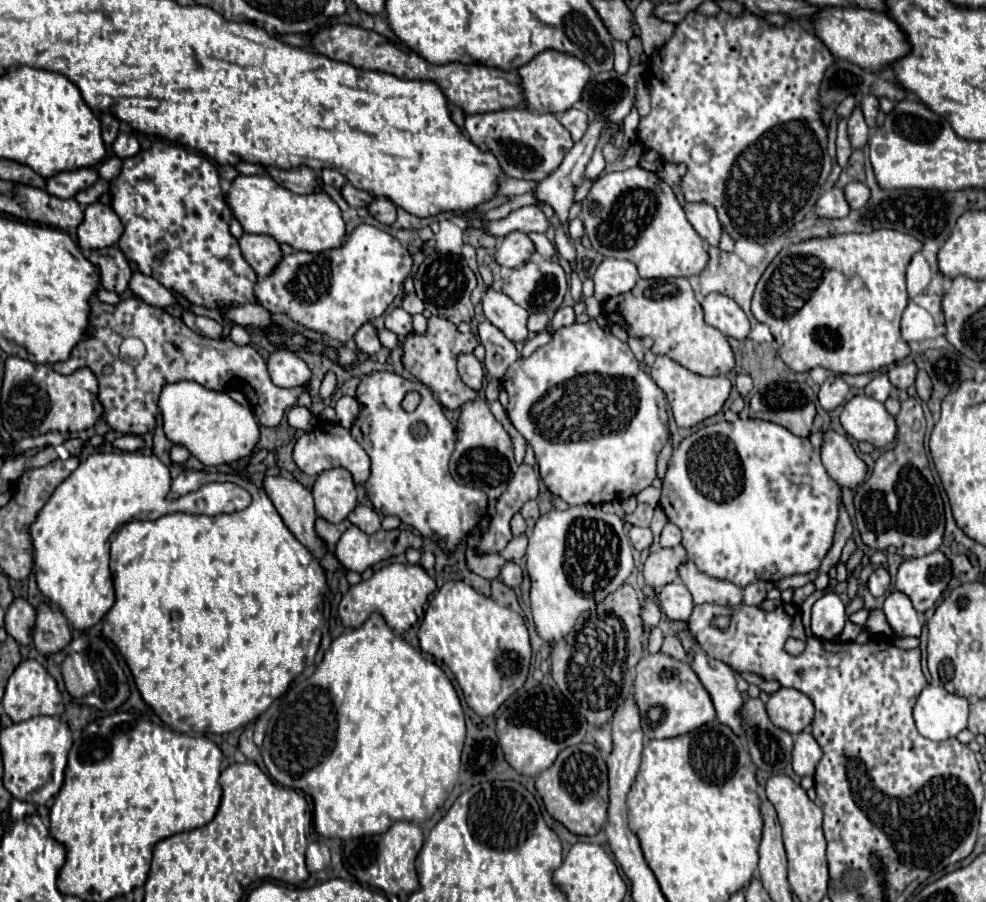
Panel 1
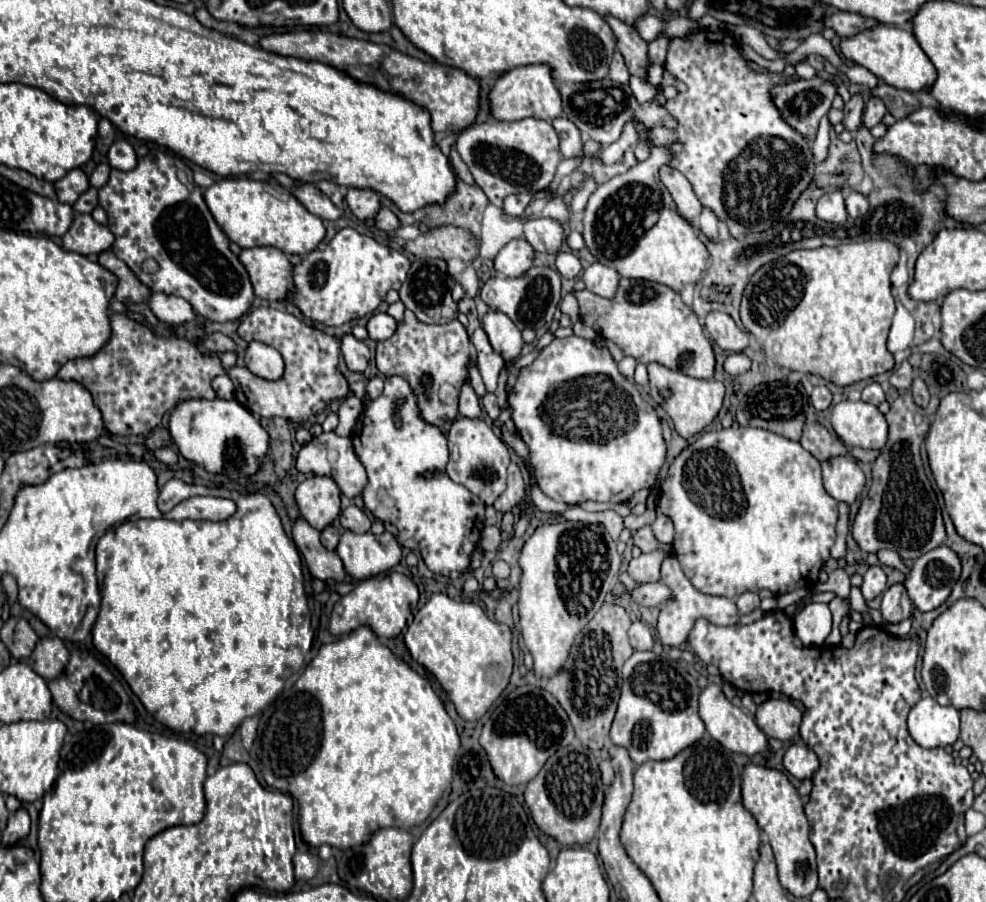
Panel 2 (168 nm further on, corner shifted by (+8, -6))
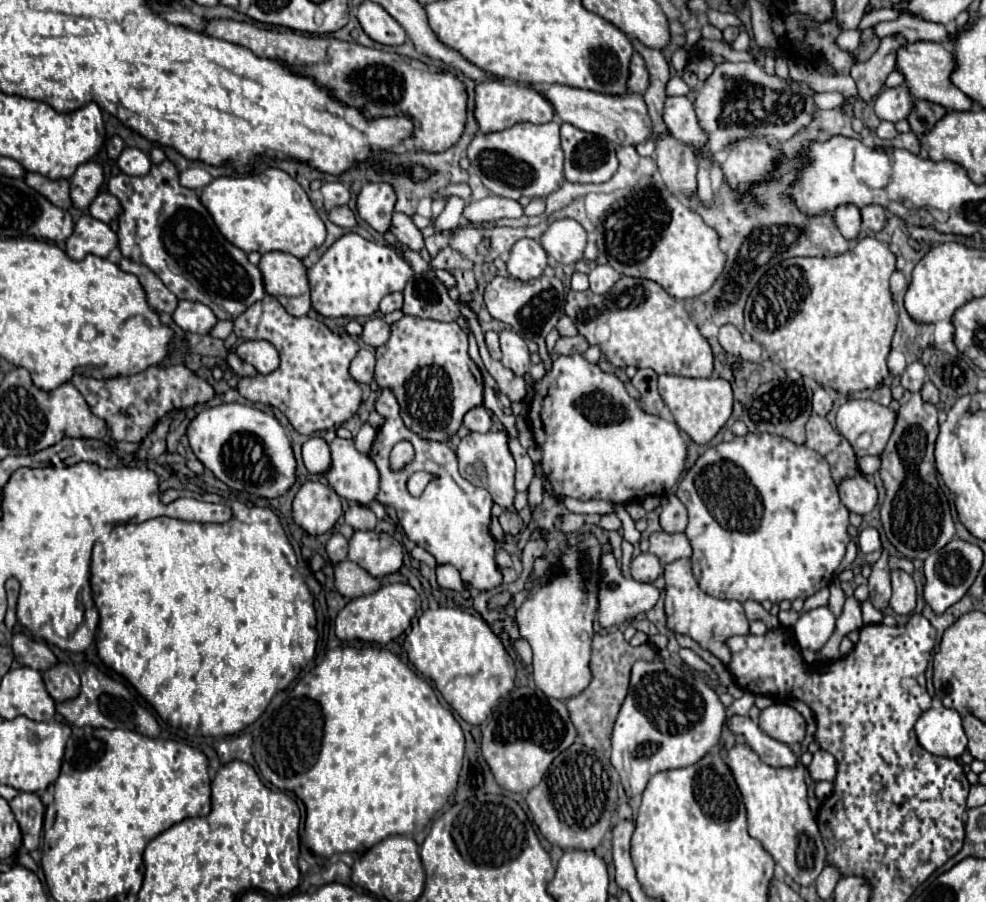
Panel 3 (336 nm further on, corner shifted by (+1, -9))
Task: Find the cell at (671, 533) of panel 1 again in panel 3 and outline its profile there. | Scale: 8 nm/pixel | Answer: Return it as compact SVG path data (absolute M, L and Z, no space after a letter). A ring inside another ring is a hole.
M664 495L660 501L660 525L668 533L682 533L688 525L688 515L686 507L682 501L678 501L676 495Z

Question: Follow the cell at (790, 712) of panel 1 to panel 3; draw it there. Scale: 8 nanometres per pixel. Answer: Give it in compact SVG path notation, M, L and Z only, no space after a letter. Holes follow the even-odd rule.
M774 703L760 713L760 729L786 745L800 743L806 735L804 717L786 703Z

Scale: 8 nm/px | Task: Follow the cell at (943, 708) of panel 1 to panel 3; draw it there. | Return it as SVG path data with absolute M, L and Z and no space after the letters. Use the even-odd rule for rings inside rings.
M948 707L928 709L914 725L918 743L938 757L960 757L966 751L966 735L958 711Z

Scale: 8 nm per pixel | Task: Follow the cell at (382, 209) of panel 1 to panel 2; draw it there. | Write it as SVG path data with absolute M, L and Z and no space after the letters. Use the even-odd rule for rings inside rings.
M381 208L375 216L375 226L387 234L393 234L399 228L399 220L389 208Z

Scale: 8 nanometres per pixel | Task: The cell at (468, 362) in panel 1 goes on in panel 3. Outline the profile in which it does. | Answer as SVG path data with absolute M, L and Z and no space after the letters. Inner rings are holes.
M474 407L470 409L466 415L464 415L464 427L468 427L470 431L476 431L476 433L486 433L490 431L492 427L492 419L490 415L486 413L486 407Z

